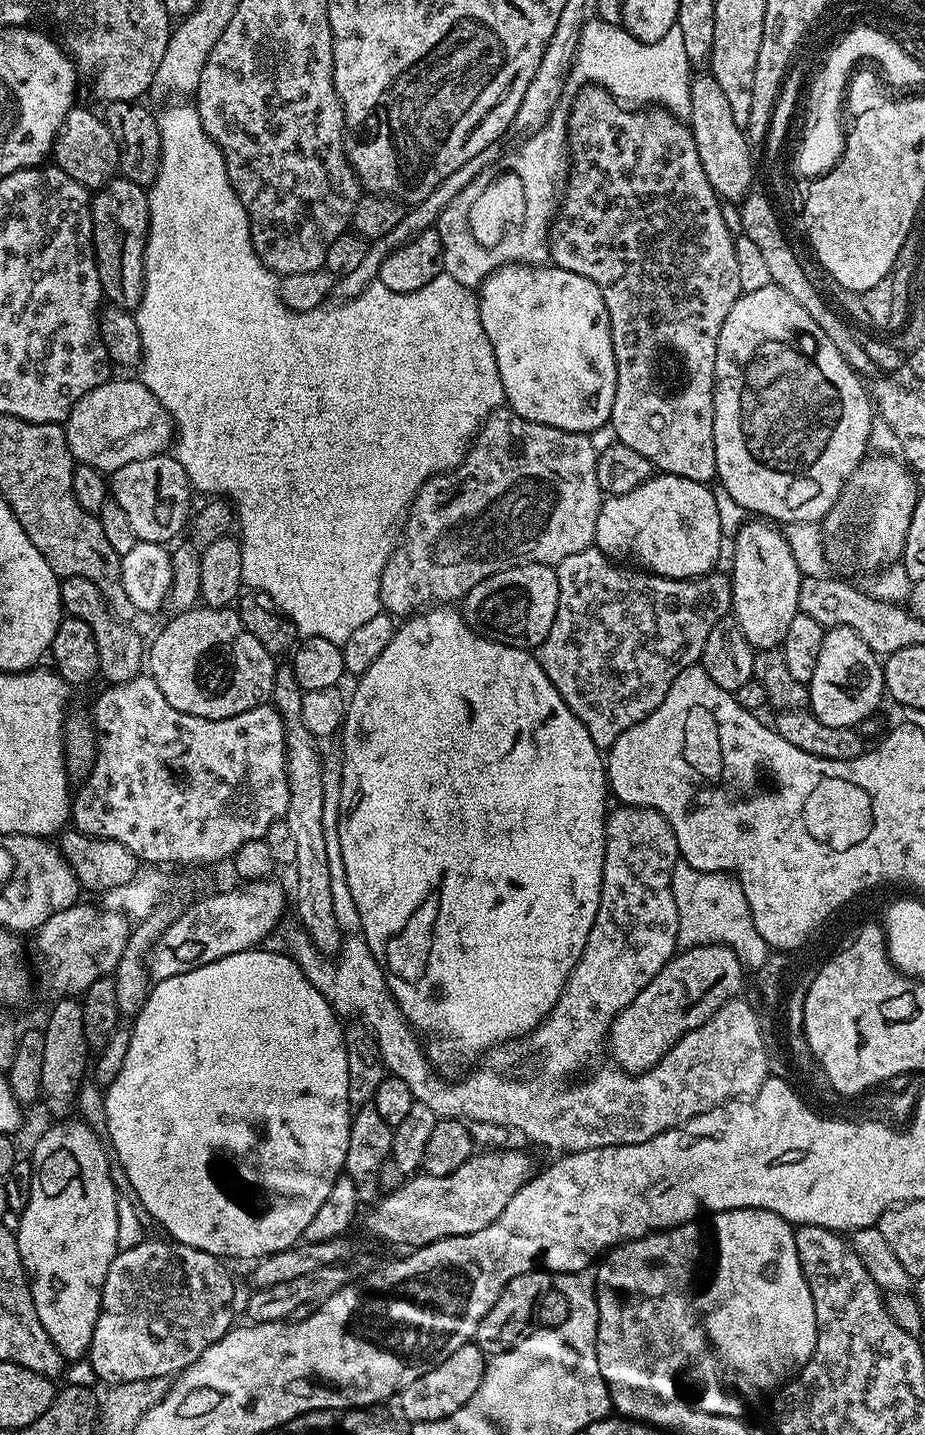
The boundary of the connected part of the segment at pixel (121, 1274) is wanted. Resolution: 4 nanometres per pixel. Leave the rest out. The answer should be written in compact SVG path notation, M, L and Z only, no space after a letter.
M145 1238L131 1250L117 1251L114 1262L110 1262L110 1270L106 1270L100 1313L94 1326L92 1345L86 1353L93 1374L105 1380L105 1385L142 1382L142 1378L175 1377L198 1362L200 1355L210 1350L210 1346L234 1326L236 1284L228 1273L229 1265L219 1256L194 1250L194 1246L163 1239Z

